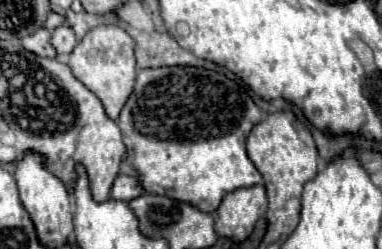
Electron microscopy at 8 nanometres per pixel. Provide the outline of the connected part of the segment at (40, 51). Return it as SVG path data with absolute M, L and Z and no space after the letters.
M40 28L34 36L26 36L22 38L22 46L30 52L34 52L36 56L46 56L46 58L56 58L56 50L50 44L50 36L52 32L46 28Z

